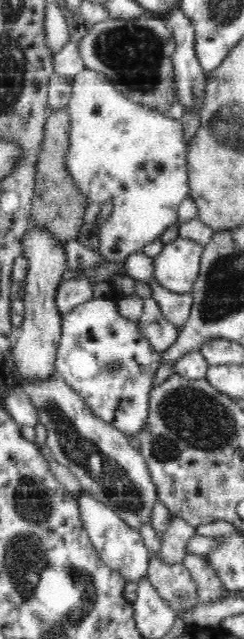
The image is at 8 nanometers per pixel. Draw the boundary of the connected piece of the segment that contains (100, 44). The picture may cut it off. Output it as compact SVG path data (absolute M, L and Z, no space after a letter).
M116 19L79 29L75 50L84 62L85 69L104 74L118 92L134 103L180 120L184 107L177 101L172 51L174 36L163 19Z

